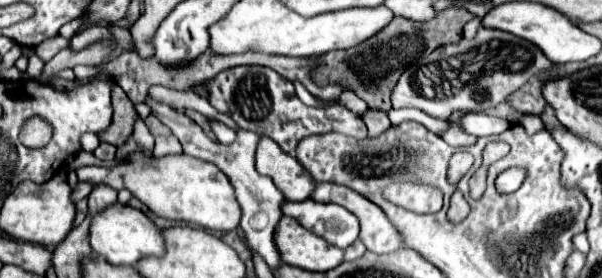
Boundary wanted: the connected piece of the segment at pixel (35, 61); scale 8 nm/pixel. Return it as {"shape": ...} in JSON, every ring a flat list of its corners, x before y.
{"shape":[[33,54,28,61,26,74,30,79,39,79,43,71,45,63,36,55]]}

